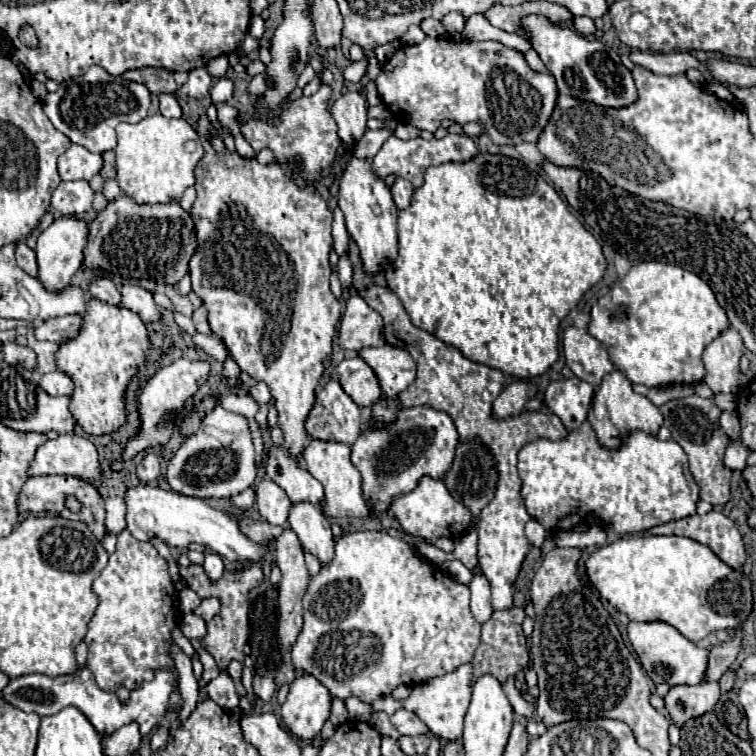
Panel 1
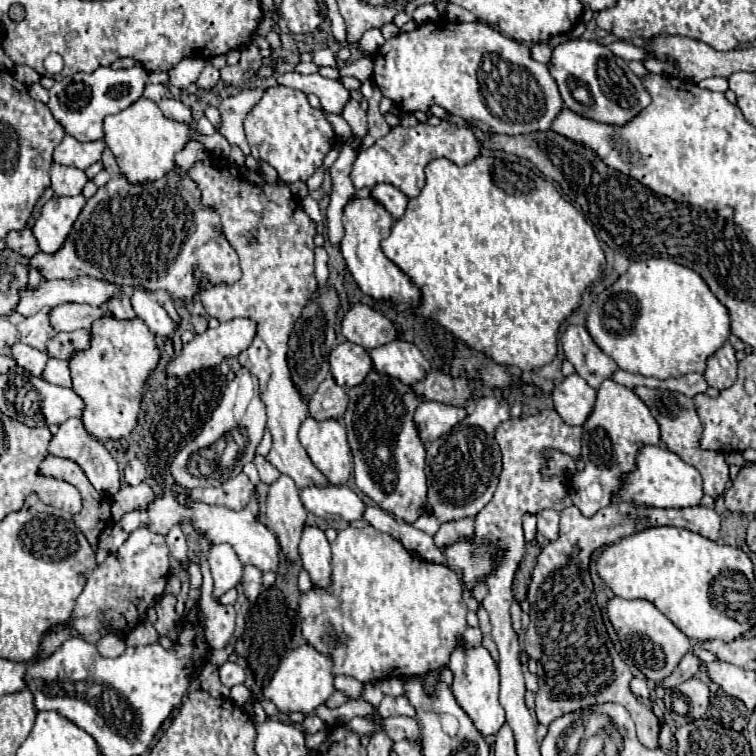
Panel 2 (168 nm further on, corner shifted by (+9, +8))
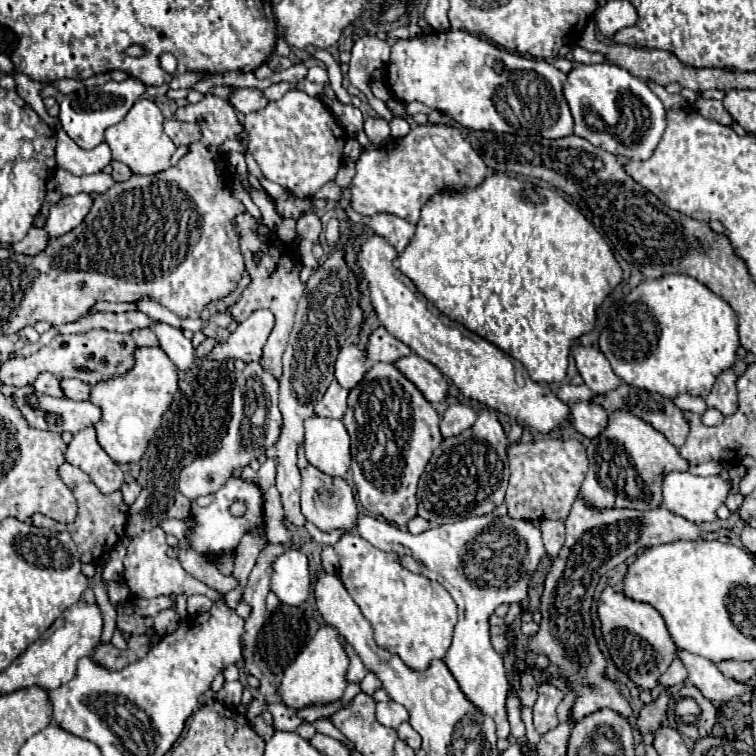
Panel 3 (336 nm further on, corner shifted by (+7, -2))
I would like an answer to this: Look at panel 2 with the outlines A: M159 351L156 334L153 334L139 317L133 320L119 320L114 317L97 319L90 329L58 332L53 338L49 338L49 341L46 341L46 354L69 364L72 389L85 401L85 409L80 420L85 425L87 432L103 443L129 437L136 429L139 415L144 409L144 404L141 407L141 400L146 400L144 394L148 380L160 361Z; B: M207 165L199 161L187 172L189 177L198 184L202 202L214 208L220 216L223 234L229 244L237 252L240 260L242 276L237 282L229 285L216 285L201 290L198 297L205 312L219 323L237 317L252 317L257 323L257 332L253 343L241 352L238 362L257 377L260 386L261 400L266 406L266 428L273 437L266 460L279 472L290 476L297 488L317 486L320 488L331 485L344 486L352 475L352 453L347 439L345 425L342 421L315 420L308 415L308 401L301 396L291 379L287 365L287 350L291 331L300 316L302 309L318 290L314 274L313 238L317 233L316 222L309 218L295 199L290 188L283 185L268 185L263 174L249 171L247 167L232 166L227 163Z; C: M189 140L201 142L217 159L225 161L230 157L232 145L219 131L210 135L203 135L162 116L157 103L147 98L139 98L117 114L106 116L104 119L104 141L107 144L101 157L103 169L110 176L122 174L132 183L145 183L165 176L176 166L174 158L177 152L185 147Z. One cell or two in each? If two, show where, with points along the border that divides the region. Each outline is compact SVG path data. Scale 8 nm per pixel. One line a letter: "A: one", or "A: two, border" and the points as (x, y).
A: two, border (90, 329), (91, 343), (88, 349), (77, 351), (67, 362)
B: two, border (307, 414), (297, 432), (299, 442), (310, 461), (332, 484)
C: two, border (107, 147), (114, 155), (116, 164), (122, 172)

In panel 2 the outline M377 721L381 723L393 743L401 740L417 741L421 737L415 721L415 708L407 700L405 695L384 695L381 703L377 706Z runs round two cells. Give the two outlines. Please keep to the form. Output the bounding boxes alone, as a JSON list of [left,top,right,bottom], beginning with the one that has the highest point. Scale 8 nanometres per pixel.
[[377,695,415,718],[377,716,421,743]]

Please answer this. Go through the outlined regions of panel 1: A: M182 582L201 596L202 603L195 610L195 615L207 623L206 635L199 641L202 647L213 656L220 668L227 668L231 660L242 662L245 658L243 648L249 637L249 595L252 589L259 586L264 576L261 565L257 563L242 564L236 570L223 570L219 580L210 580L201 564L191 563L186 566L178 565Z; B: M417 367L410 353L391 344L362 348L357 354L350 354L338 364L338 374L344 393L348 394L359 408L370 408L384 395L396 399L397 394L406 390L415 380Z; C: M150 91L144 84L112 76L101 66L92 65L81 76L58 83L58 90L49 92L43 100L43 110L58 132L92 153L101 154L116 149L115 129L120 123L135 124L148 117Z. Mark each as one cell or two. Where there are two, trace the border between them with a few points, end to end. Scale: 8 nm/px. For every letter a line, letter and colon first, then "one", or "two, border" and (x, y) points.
A: two, border (203, 599), (205, 597), (215, 597), (220, 605), (217, 613), (207, 623)
B: two, border (355, 354), (373, 371), (383, 394)
C: one

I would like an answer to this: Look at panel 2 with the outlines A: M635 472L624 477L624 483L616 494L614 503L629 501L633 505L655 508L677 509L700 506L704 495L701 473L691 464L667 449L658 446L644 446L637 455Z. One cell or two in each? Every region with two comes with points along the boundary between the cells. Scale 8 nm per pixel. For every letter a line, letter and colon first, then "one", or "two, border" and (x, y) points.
A: one

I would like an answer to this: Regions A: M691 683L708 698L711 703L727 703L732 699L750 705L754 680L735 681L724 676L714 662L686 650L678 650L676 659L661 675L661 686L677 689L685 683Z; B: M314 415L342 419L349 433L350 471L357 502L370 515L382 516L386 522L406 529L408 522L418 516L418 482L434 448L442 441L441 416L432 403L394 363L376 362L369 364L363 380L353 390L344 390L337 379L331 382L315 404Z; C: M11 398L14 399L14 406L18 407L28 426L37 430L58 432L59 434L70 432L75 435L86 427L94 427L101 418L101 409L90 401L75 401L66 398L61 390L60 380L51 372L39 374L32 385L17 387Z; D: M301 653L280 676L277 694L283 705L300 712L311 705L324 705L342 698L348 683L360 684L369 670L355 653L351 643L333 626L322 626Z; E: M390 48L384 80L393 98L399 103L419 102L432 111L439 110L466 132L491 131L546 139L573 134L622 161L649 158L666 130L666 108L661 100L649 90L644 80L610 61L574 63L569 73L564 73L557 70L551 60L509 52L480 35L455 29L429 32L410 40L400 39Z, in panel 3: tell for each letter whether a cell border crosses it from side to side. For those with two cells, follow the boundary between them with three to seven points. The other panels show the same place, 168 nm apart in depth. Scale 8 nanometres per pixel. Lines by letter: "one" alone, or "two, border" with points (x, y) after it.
A: two, border (676, 657), (679, 658), (686, 669), (688, 681)
B: two, border (348, 391), (347, 406), (342, 418)
C: two, border (32, 384), (32, 387), (37, 392), (57, 397), (64, 395)
D: two, border (342, 637), (341, 644), (348, 660), (345, 670), (345, 679), (348, 682)
E: two, border (566, 73), (561, 90), (572, 117), (573, 133)

